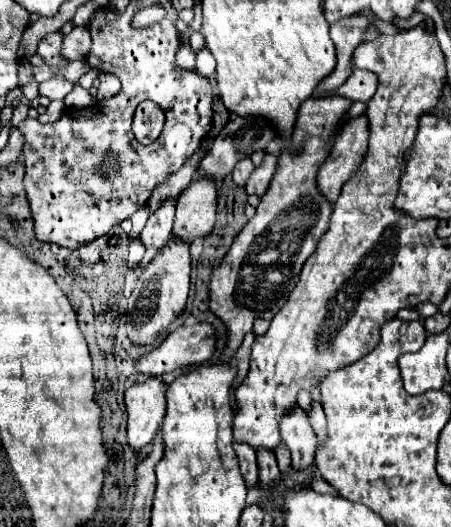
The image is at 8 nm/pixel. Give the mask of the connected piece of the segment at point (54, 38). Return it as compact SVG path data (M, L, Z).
M50 32L48 36L44 36L44 40L40 40L38 44L38 56L44 60L46 66L50 66L54 72L58 72L60 68L64 68L70 60L66 60L62 56L62 40L64 34L62 32Z

